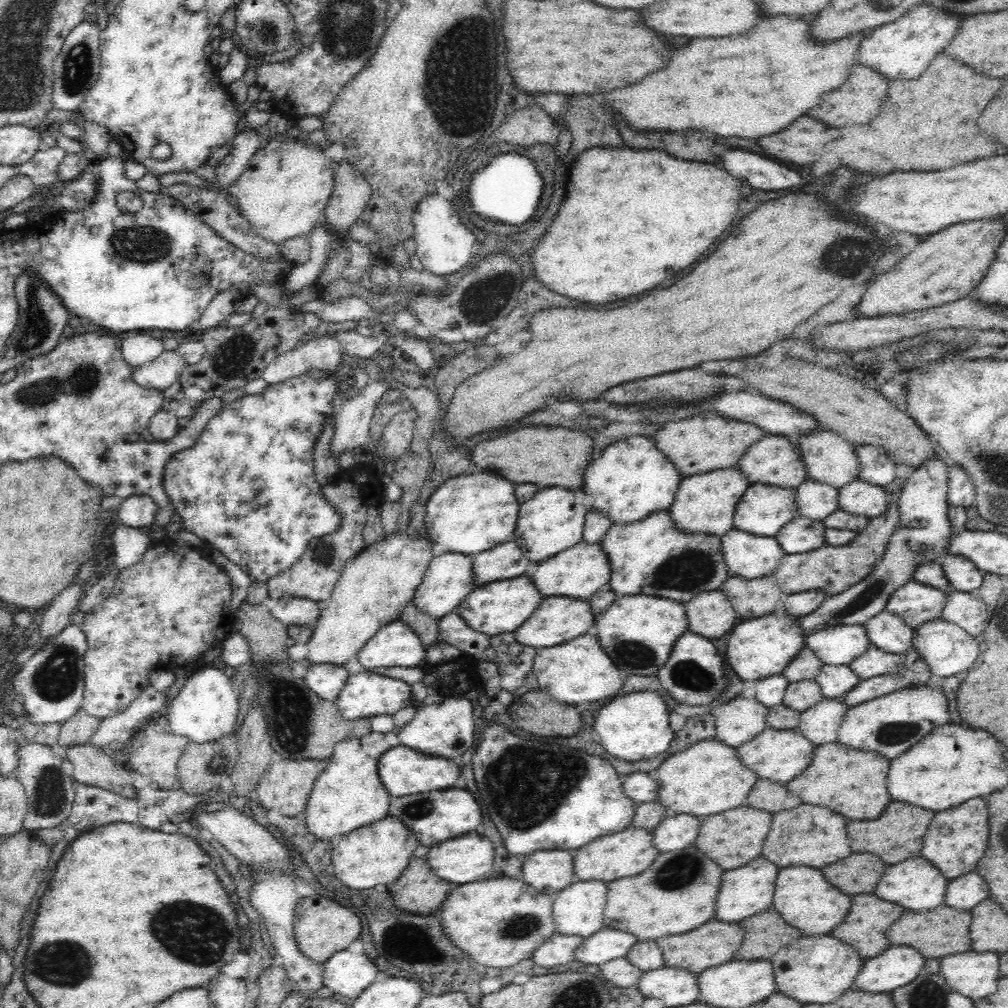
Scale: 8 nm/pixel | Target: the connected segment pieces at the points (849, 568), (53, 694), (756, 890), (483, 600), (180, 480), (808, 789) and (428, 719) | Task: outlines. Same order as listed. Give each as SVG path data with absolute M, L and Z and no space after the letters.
M888 501L888 509L880 517L870 519L867 527L861 530L856 538L846 546L824 545L818 550L802 554L785 554L771 576L782 593L791 595L808 591L822 591L832 596L862 582L871 574L879 558L887 550L888 541L900 522L900 508L897 503Z
M69 624L60 630L54 638L48 638L44 642L44 648L36 650L33 654L25 655L22 658L22 666L15 674L12 684L13 689L20 696L24 696L24 708L26 720L33 724L62 724L81 708L85 689L85 654L87 651L86 637L79 625Z
M762 854L758 855L758 858L754 858L752 862L736 867L736 870L724 872L722 874L722 882L720 882L718 900L716 900L716 918L722 920L722 922L738 924L745 918L770 908L772 906L772 898L774 898L776 874L778 874L778 866L768 862L768 860L764 860Z
M522 575L476 587L460 602L456 612L472 630L491 637L513 633L518 626L522 626L522 623L528 620L528 616L536 610L537 606L540 606L543 598L544 596L537 590L533 580L527 575Z
M302 373L300 376L292 376L292 378L288 378L284 382L278 382L278 384L268 384L262 392L256 395L245 394L230 403L224 402L220 412L208 420L208 424L206 424L194 446L174 454L165 466L163 486L166 493L168 493L168 497L170 497L170 501L172 501L172 505L174 505L174 514L182 517L182 530L190 531L198 538L210 542L214 548L220 550L228 558L229 563L238 564L252 582L267 583L269 578L283 573L303 556L312 539L334 532L342 523L334 505L328 503L322 497L322 486L316 481L313 460L316 441L321 435L327 420L332 418L332 399L335 397L335 392L339 391L339 382L341 380L336 380L333 375L318 380L308 377L306 373Z
M836 740L816 746L808 768L787 782L786 787L798 794L804 804L810 802L816 806L826 806L852 820L872 820L884 812L884 806L888 806L888 802L892 802L886 790L888 766L888 758L882 758L874 752L850 748Z
M445 695L439 703L417 705L417 711L407 724L398 732L400 744L416 749L430 757L452 759L457 765L462 764L462 755L475 740L475 725L472 701L466 697Z

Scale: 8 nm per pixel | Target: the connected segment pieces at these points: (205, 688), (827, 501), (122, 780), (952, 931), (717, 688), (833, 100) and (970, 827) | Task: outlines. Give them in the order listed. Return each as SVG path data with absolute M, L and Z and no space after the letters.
M220 664L192 670L187 678L181 680L180 692L168 700L163 713L169 720L172 733L185 736L189 742L196 744L216 742L235 731L238 696L234 693L233 679L224 673Z
M807 479L795 489L798 517L823 522L824 518L839 510L837 488Z
M90 744L68 746L65 751L74 766L74 781L111 790L126 798L138 798L136 787L132 785L132 771L126 765L115 763L110 754Z
M937 906L934 910L914 912L906 910L898 922L886 932L892 946L904 944L922 952L923 958L943 958L952 954L973 951L970 937L970 912L956 912L950 906Z
M690 630L681 634L680 640L676 640L670 658L656 675L673 700L688 706L710 704L722 690L726 690L726 668L722 654L708 638L702 638Z
M859 62L851 66L851 68L850 78L838 90L832 90L832 92L824 94L820 106L816 106L816 108L812 108L808 112L810 118L820 120L826 126L838 128L838 126L844 126L848 122L866 124L866 122L870 122L880 112L880 102L882 102L882 98L886 96L886 90L888 90L888 78L876 74L874 70L866 68L866 66L861 65Z
M972 798L952 810L936 814L932 826L924 838L922 856L932 862L946 878L958 878L976 870L978 860L984 856L988 842L988 808L982 798Z

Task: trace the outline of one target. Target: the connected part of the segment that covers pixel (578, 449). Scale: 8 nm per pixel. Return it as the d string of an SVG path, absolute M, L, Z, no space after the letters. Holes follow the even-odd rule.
M534 426L516 430L502 438L480 442L474 448L472 460L480 468L486 468L494 474L500 474L516 484L536 484L541 489L563 487L568 490L581 489L584 485L584 472L588 462L593 460L594 440L578 430L552 428L552 426ZM504 470L504 474L500 472Z

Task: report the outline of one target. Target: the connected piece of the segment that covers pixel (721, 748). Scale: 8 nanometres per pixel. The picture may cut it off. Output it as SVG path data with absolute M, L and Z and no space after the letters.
M706 739L687 746L669 756L656 768L657 800L666 808L666 817L675 814L692 814L699 818L718 814L742 806L759 777L742 764L736 749L718 741Z

